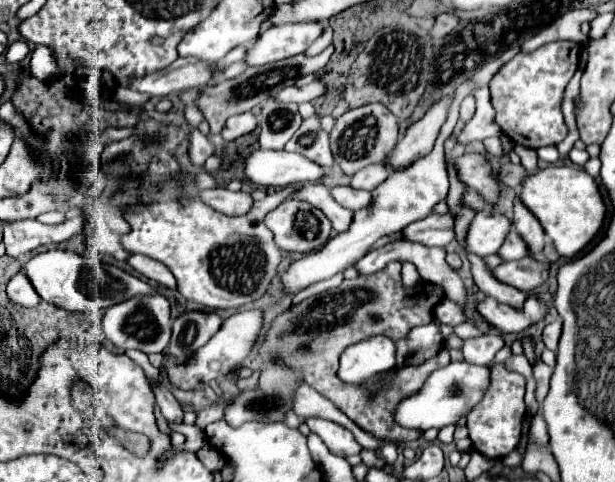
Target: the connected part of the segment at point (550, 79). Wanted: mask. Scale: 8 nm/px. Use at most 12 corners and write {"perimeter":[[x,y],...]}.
{"perimeter":[[581,46],[517,54],[491,80],[495,122],[525,148],[567,136]]}

